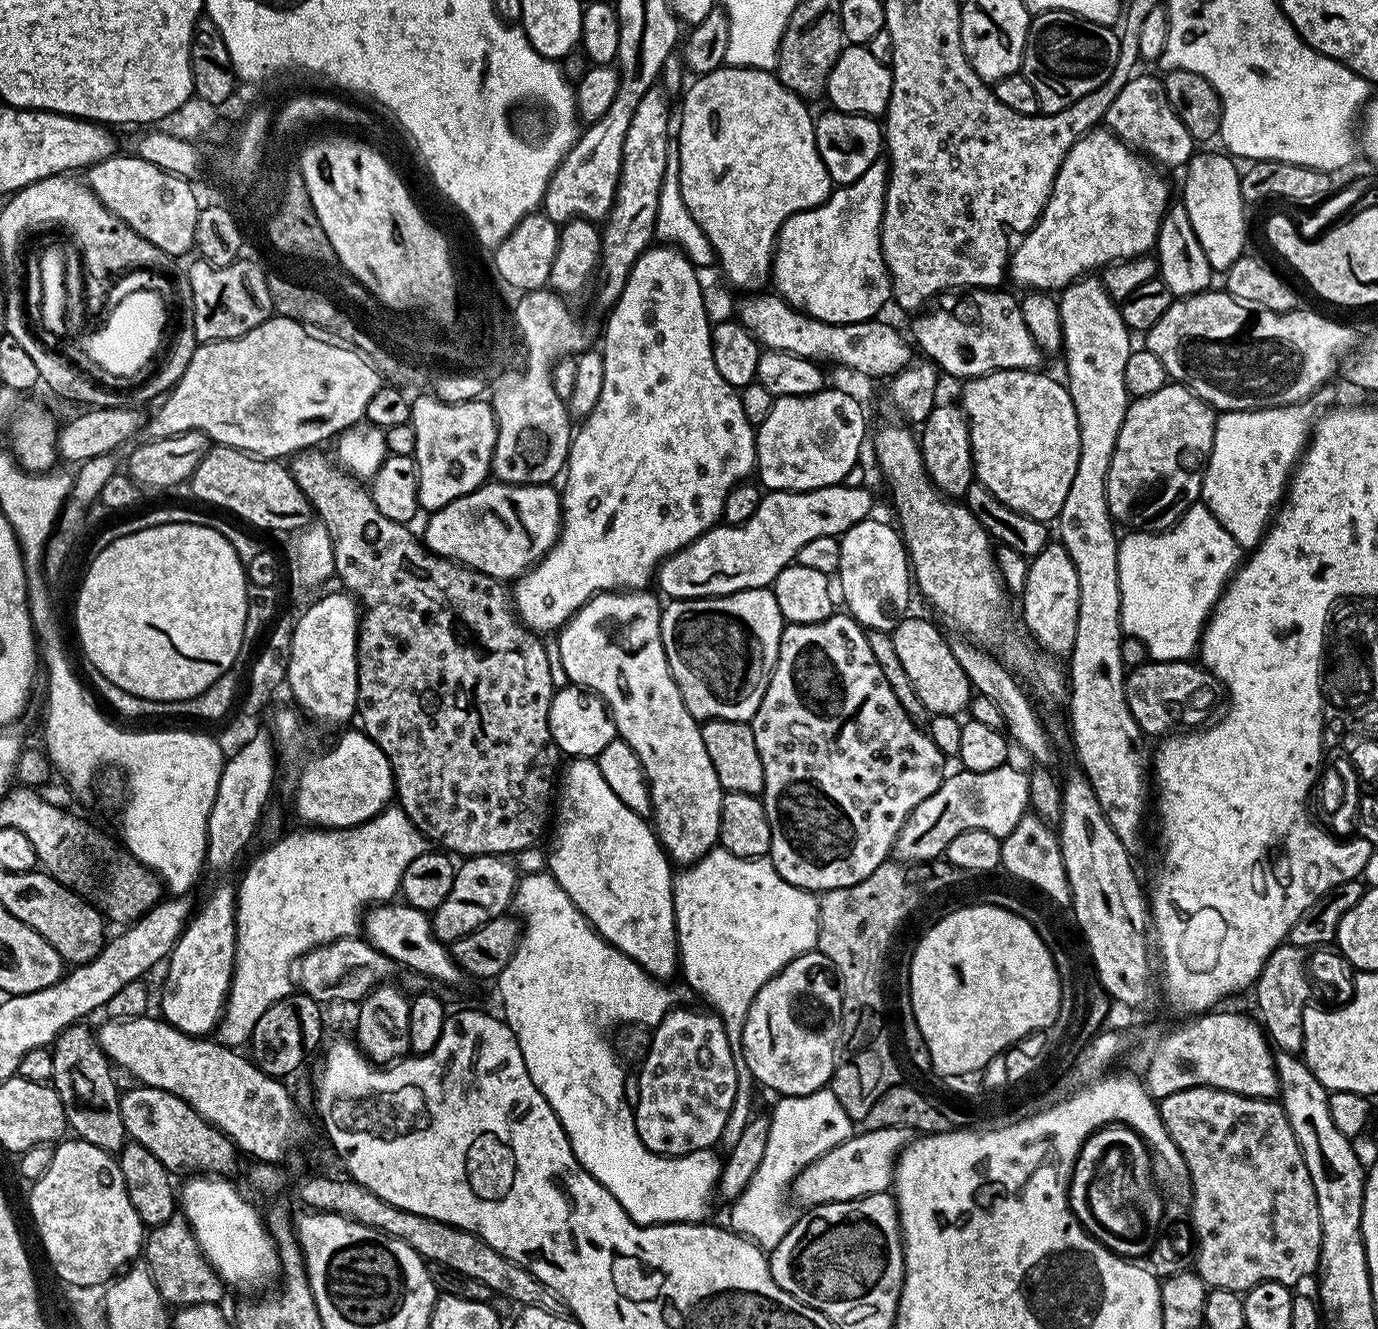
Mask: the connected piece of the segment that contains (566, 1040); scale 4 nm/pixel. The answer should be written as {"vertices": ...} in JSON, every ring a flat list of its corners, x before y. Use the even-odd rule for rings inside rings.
{"vertices":[[547,870,530,872,517,879,514,912,522,921,520,939,516,942,516,953,510,958,510,962,502,970,502,974,496,977,494,987,500,991,500,1000,504,1003,502,1016,516,1036,518,1046,522,1050,522,1062,526,1062,530,1082,534,1082,534,1086,538,1086,538,1090,559,1118,562,1130,566,1130,566,1138,574,1150,576,1160,620,1203,622,1210,626,1210,628,1217,636,1224,694,1224,703,1221,707,1217,704,1215,708,1212,708,1203,712,1200,712,1192,714,1196,714,1189,720,1182,721,1157,719,1155,716,1157,712,1148,703,1148,685,1156,660,1156,657,1152,649,1150,640,1141,633,1105,630,1103,629,1097,628,1100,624,1097,623,1066,625,1067,625,1065,618,1059,617,1049,610,1043,609,1037,608,1040,604,1037,604,1024,616,1024,615,1026,655,1026,661,1024,664,1017,674,1007,672,992,668,989,669,985,665,981,657,980,656,977,651,976,649,972,644,971,642,966,638,966,638,962,634,962,629,956,622,954,616,947,608,943,607,940,603,940,593,928,592,923,580,913,578,906,574,906,574,902,570,902,570,894,566,894,566,890,562,890,562,886,558,886,558,882]]}

